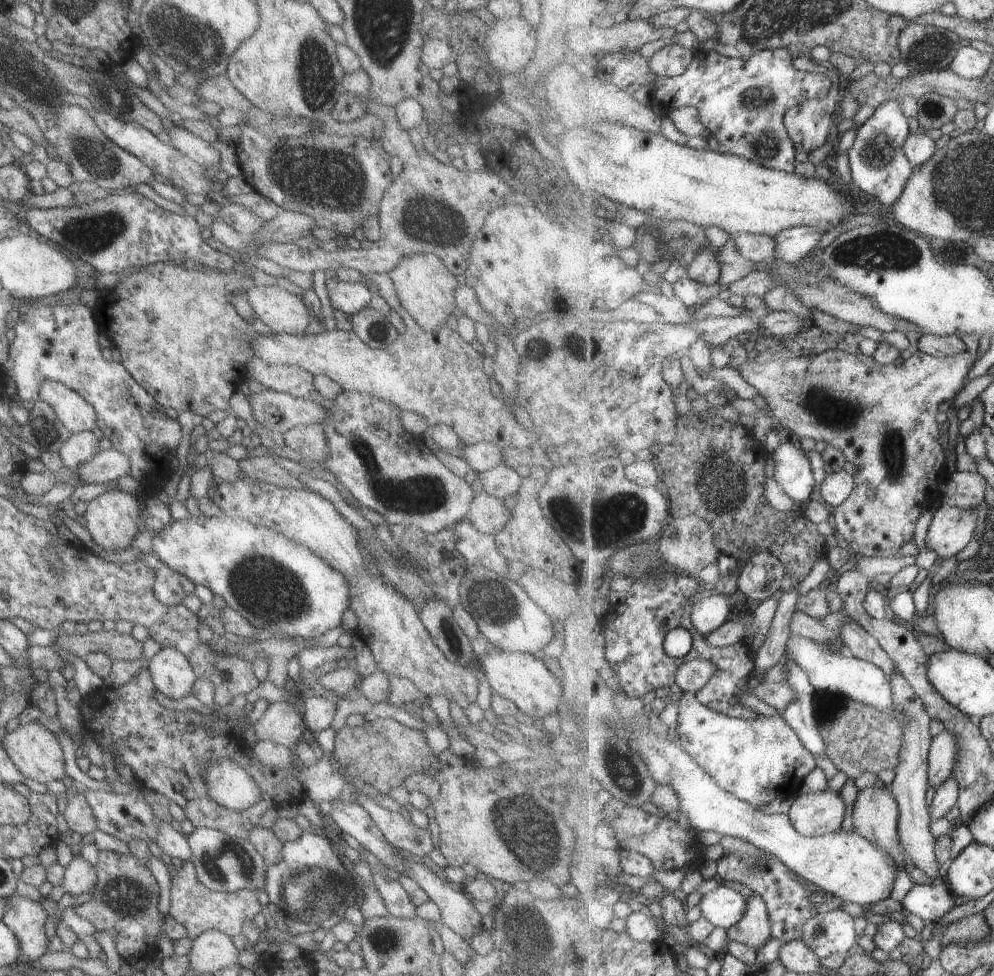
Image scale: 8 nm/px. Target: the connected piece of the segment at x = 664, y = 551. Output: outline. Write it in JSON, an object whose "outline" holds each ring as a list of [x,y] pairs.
{"outline":[[[685,515],[684,517],[671,518],[665,525],[660,536],[658,549],[664,560],[677,571],[691,577],[700,577],[700,572],[711,564],[719,562],[721,549],[715,544],[715,535],[711,525],[702,518],[695,515]]]}

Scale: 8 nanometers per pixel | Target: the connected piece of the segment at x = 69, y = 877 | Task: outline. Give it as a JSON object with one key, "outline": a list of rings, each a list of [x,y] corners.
{"outline":[[[78,853],[65,866],[60,886],[71,896],[79,896],[94,886],[96,872],[93,865],[85,861]]]}

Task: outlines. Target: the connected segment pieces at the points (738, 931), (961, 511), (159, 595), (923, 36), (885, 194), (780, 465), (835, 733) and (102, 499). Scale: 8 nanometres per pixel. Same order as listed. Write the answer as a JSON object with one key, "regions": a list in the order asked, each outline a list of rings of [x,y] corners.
{"regions":[[[[755,893],[748,901],[748,911],[743,919],[727,930],[727,939],[754,949],[763,948],[772,935],[772,918],[761,895]]],[[[943,504],[933,512],[924,542],[942,560],[951,558],[974,540],[977,520],[977,509]]],[[[145,552],[140,560],[155,571],[151,589],[153,595],[163,605],[178,605],[187,594],[192,593],[195,585],[188,579],[165,566],[153,552]]],[[[911,25],[900,34],[902,62],[915,73],[949,69],[961,47],[956,32],[932,25]]],[[[895,95],[880,104],[867,122],[858,128],[855,141],[848,150],[851,180],[861,192],[865,191],[876,197],[886,209],[900,199],[915,168],[904,151],[904,144],[911,130],[908,116],[905,116],[902,109],[902,98],[901,95]]],[[[790,438],[773,451],[774,479],[797,504],[807,503],[815,490],[815,476],[809,458],[798,442]]],[[[837,696],[837,700],[841,700],[841,703],[838,704],[834,715],[825,715],[819,720],[819,730],[826,745],[826,756],[835,764],[835,768],[844,772],[852,780],[865,772],[877,774],[888,768],[895,771],[901,762],[900,752],[903,748],[903,733],[898,718],[855,699],[846,700]]],[[[111,490],[92,498],[83,515],[85,528],[93,542],[107,551],[124,550],[130,546],[138,530],[138,517],[138,502],[134,496],[131,493]]]]}

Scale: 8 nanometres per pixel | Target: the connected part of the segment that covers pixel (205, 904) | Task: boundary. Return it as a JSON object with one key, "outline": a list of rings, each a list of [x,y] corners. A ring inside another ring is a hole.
{"outline":[[[191,861],[174,862],[174,875],[170,878],[169,916],[185,931],[185,937],[194,939],[202,932],[215,929],[228,937],[240,934],[245,920],[253,918],[260,910],[253,893],[224,893],[205,888],[197,880]]]}

